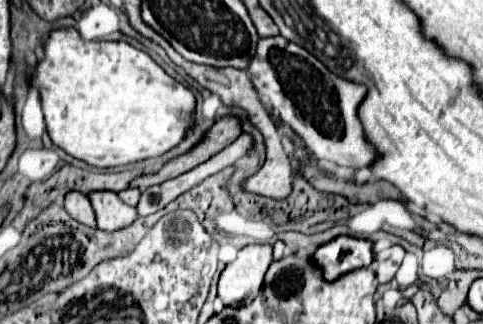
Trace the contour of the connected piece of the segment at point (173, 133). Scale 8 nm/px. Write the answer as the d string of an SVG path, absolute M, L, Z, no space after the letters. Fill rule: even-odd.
M57 28L49 34L43 44L43 58L31 72L31 86L39 92L47 134L53 144L95 168L113 168L145 158L157 158L177 146L193 124L195 96L183 84L167 76L149 54L123 40L87 42L75 28ZM177 110L185 110L187 118L177 118Z

